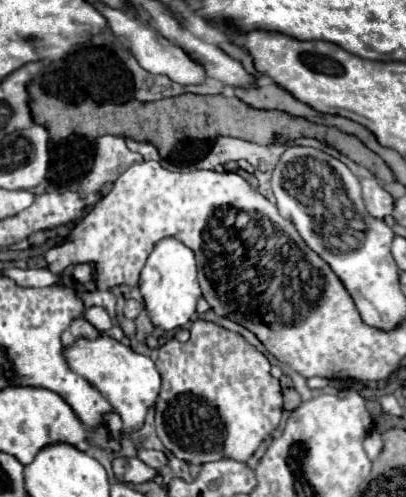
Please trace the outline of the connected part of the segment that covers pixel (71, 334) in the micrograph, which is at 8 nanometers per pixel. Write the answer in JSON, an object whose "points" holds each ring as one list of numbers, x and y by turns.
{"points":[[77,318,77,320,73,320,73,322,69,324,69,328,63,332,61,342,63,342,65,348,69,348,69,346,73,346,77,340,81,340,81,338,95,340,97,336,99,336,99,332,97,332,85,318]]}

